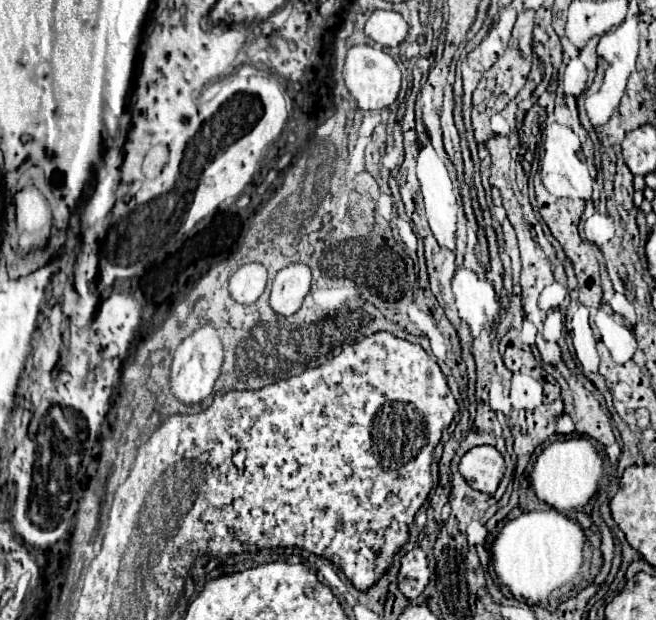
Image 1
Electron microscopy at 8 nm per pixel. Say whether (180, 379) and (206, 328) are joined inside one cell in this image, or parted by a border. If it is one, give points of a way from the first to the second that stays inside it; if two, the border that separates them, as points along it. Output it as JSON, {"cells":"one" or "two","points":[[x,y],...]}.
{"cells":"one","points":[[189,370]]}

